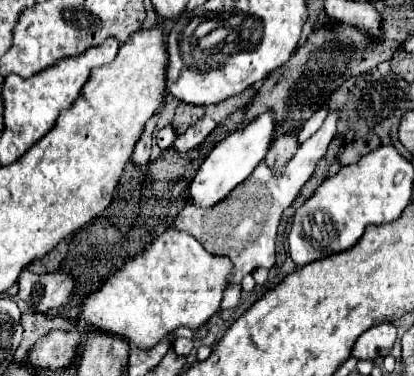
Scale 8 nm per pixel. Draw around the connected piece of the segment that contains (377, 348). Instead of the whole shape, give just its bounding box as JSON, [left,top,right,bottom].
[353,322,397,360]

